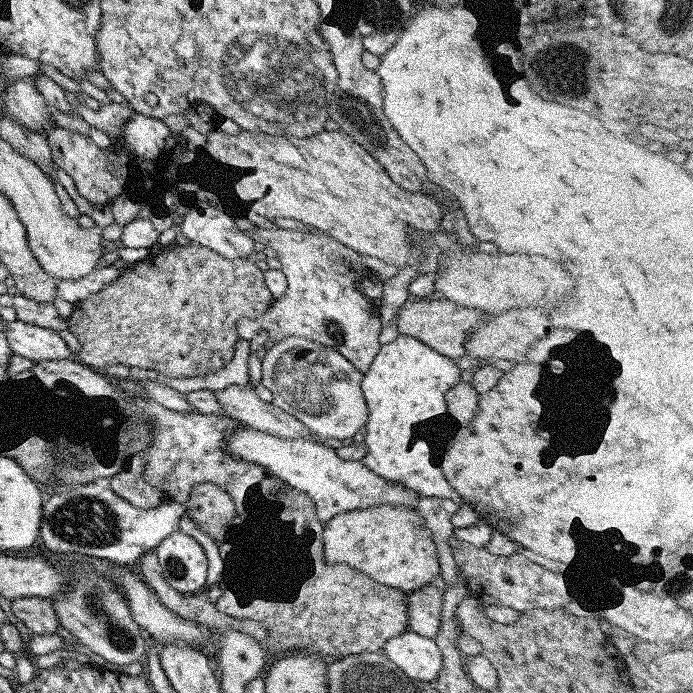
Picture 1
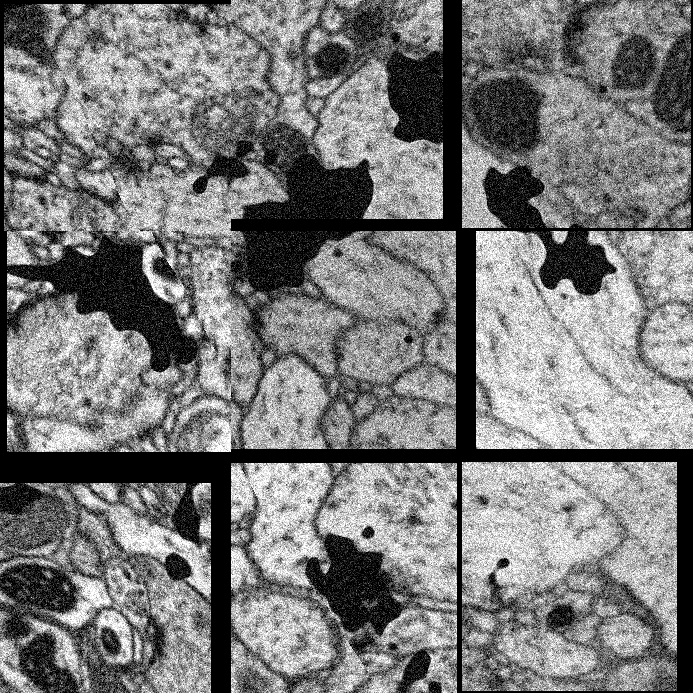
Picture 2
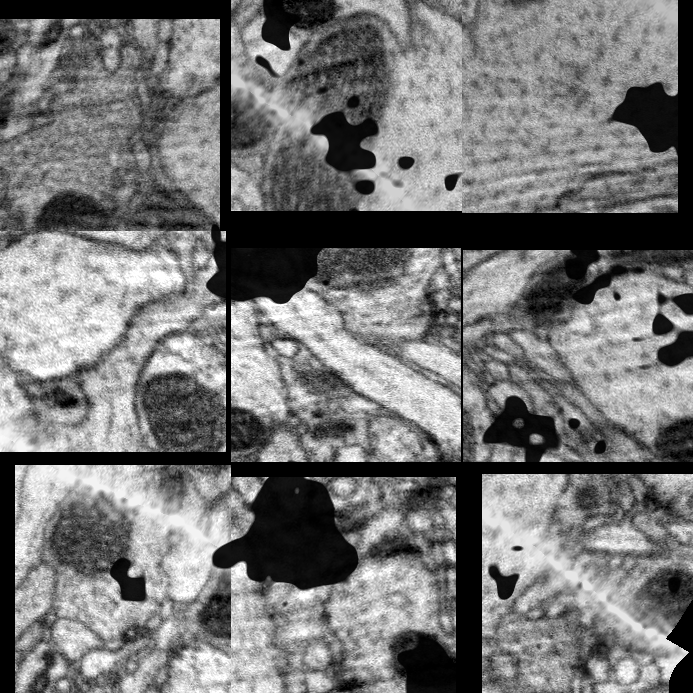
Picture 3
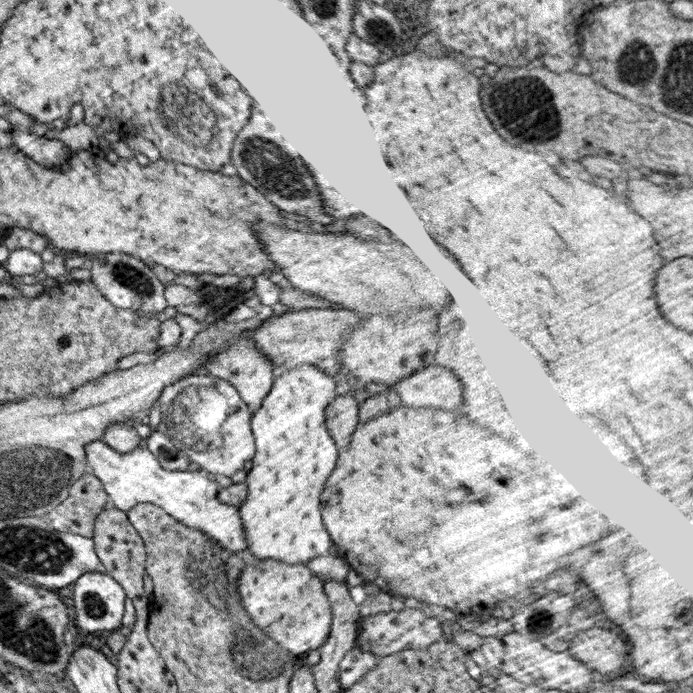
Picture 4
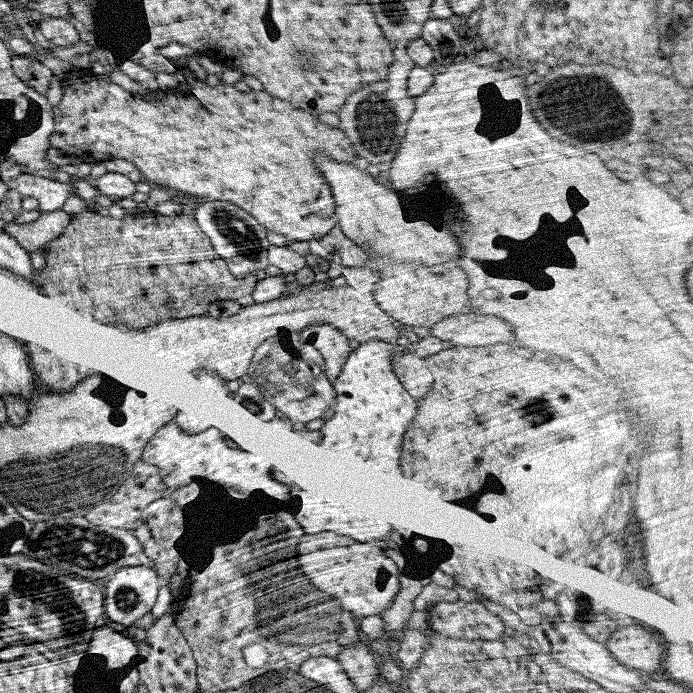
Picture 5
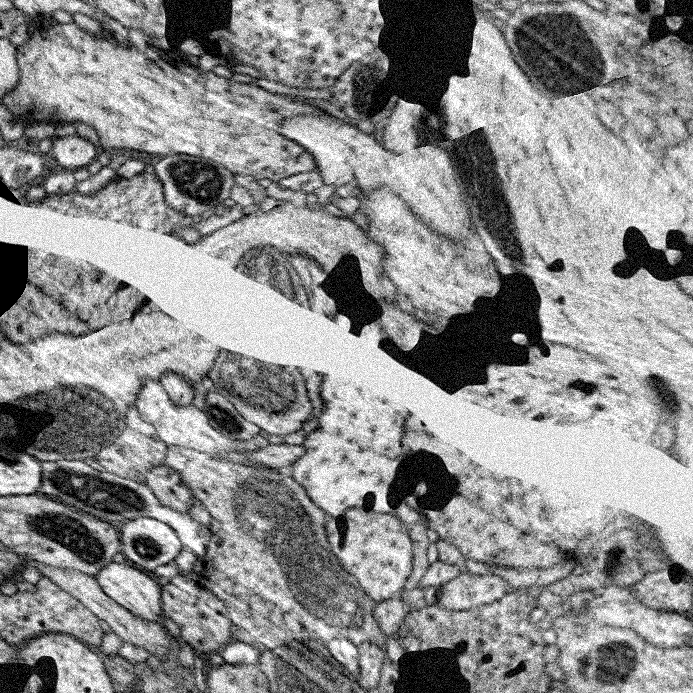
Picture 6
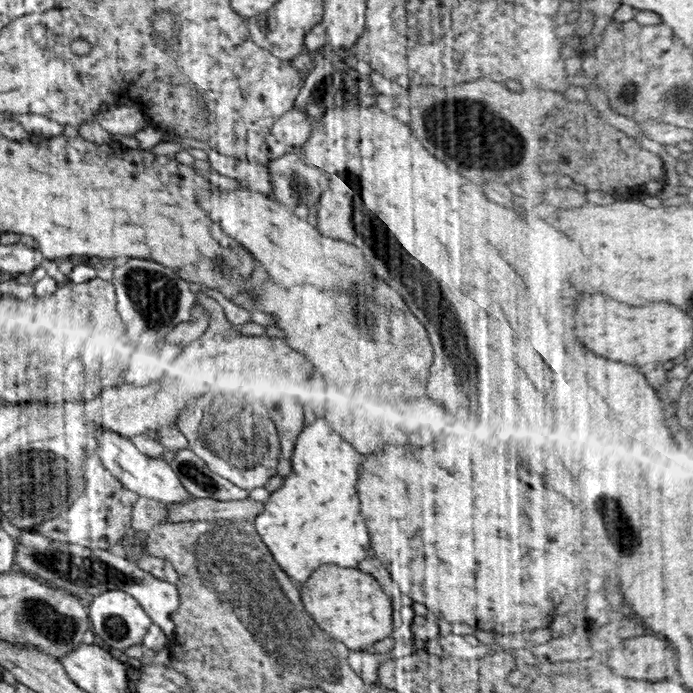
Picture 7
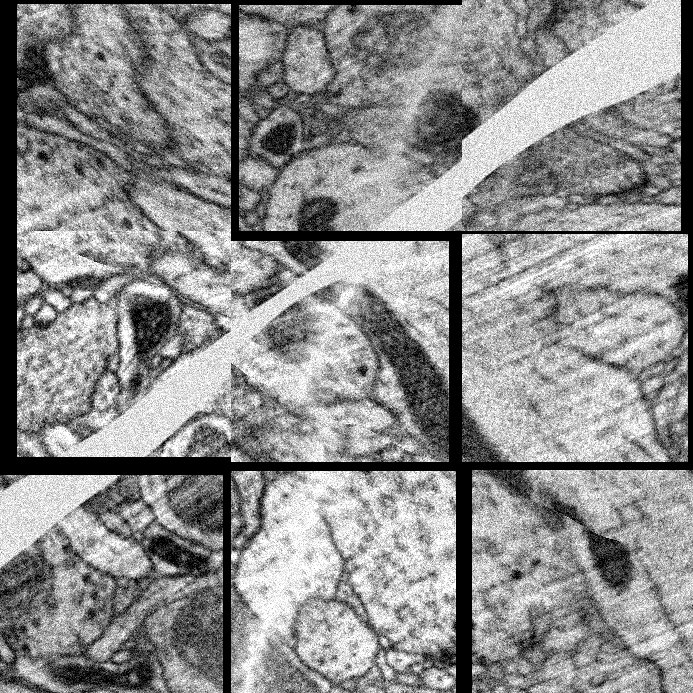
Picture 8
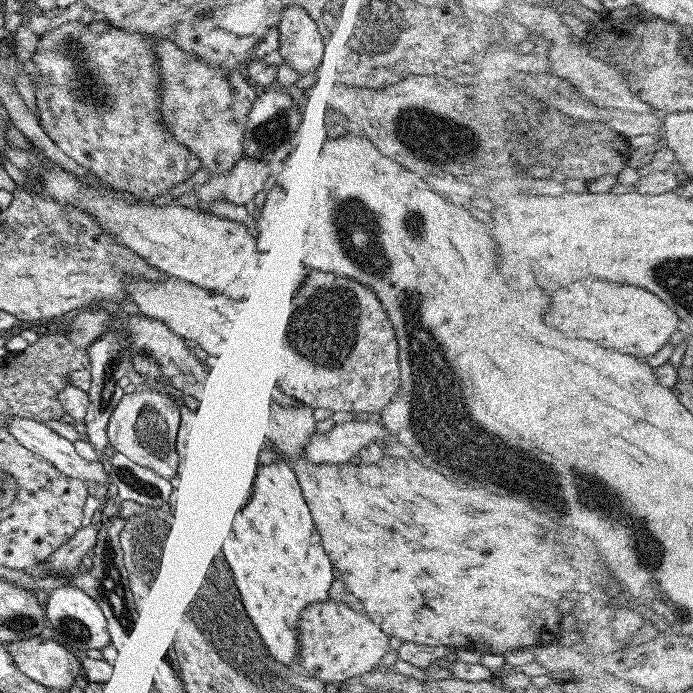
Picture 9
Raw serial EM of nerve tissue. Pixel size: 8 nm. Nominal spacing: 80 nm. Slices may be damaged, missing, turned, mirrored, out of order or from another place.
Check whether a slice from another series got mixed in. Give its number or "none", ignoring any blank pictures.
3

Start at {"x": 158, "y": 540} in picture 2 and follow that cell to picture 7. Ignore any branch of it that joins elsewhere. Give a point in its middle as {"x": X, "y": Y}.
{"x": 150, "y": 478}

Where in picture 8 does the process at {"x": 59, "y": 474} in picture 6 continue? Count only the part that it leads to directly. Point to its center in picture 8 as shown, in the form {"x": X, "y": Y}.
{"x": 139, "y": 679}

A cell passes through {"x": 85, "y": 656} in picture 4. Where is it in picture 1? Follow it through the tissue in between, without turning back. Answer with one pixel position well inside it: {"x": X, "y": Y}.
{"x": 190, "y": 674}

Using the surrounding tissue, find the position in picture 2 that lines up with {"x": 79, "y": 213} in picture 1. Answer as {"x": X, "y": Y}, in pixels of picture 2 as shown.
{"x": 31, "y": 231}

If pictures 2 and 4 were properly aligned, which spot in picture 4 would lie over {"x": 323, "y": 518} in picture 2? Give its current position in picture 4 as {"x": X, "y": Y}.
{"x": 330, "y": 507}

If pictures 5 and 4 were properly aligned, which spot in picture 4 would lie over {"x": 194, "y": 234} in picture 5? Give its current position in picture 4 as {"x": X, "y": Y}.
{"x": 92, "y": 297}

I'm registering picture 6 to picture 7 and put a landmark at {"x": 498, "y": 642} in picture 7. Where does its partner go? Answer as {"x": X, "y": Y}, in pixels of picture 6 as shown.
{"x": 518, "y": 580}

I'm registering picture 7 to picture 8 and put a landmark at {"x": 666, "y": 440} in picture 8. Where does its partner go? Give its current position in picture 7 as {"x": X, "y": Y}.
{"x": 669, "y": 426}

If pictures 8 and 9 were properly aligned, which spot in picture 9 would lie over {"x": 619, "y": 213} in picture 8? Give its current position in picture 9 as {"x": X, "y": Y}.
{"x": 607, "y": 204}

